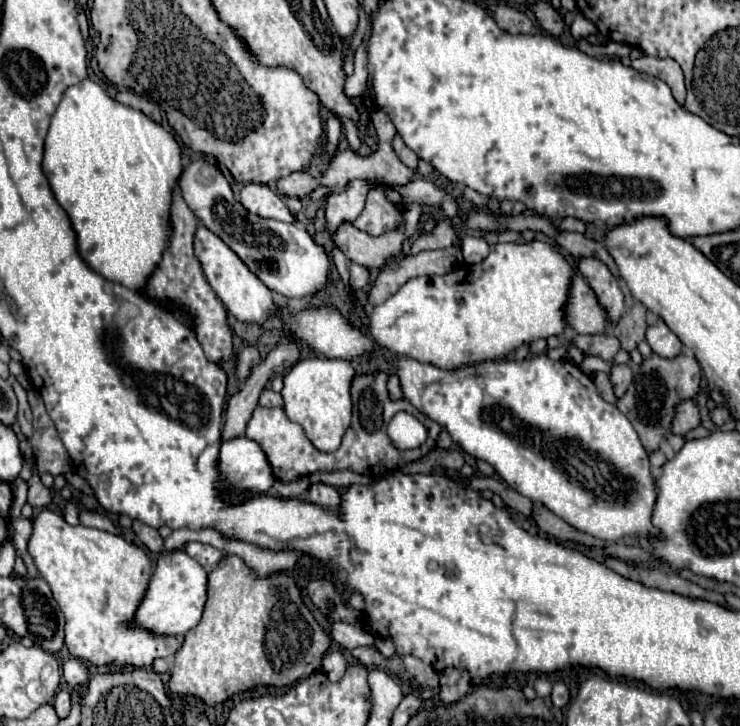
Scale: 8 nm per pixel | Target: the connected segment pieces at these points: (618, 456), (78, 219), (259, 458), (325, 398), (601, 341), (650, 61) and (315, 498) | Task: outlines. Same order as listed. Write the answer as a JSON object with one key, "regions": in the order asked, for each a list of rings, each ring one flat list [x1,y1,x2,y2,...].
{"regions":[[[538,354,522,362,494,360,448,372,412,358,398,358,396,374,400,376,404,398,412,406,442,424,452,440,470,456,490,462,500,478,516,492,534,502,542,502,572,528,604,542,618,542,622,538,650,540,652,536,660,536,652,524,656,478,650,472,648,452,642,448,628,418,614,404,598,396,592,378,580,366,568,360,554,362,546,354]],[[86,78,64,92,52,114,44,142,42,170,58,204,72,220,78,250,86,264,106,280,142,292,148,276,152,276,156,264,160,264,164,248,168,248,168,196,172,196,172,188,176,188,176,180,180,180,180,172,184,172,182,150,174,136,144,116,144,112,120,104,96,82]],[[236,436,222,442,220,472,234,488,234,494,228,496,230,500,236,500,242,490,268,492,274,484,272,466,268,464,264,450,256,444,256,440,246,436]],[[306,358,300,360,286,376,284,376,284,412,286,416,300,424,306,432,306,438,320,452,336,452,340,448,342,436,350,426,352,416,352,400,350,400,350,382,356,370,348,360,336,358]],[[594,334,594,336,572,336,572,346,582,350,586,356,598,356,606,362,614,358,614,354,620,350,620,342,612,334]],[[640,56,640,58,622,58,620,60,624,66,632,66,640,72,646,72,650,76,662,78,678,104,684,104,686,98,686,90,684,90,684,76,682,76,682,68,680,64,676,64,676,60,672,58,654,58,654,56]],[[310,484,310,488,306,490,304,498,308,502,314,502,314,504,320,504,322,508,338,508,340,506,340,492,328,484]]]}

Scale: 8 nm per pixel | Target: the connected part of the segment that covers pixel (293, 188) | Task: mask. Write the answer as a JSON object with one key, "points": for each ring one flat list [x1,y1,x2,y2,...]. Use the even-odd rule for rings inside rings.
{"points":[[292,172,290,176,286,176,286,194,304,198,316,186,318,186,318,180,312,178,308,172]]}

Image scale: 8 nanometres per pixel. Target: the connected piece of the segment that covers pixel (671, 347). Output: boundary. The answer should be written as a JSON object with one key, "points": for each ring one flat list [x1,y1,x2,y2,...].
{"points":[[662,320,648,328,646,340,648,340,650,348,654,350,654,354,658,354,662,358,676,358,682,352,680,340,676,338,676,334]]}

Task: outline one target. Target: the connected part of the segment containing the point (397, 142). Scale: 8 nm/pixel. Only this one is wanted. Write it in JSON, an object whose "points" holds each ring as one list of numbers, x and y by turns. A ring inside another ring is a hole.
{"points":[[400,134,394,136,392,144,394,144,394,150,396,150,396,154,400,156,400,160,402,160,404,164,408,164,410,168,416,168,416,160,418,160,418,156,404,144,404,140,400,140]]}

